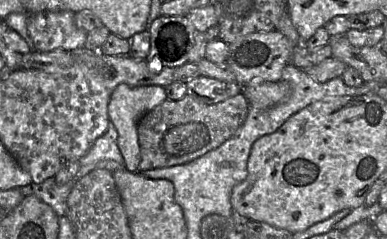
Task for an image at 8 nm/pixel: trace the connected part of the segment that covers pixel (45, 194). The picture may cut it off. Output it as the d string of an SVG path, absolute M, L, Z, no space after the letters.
M50 177L41 183L31 182L18 189L24 196L36 194L60 217L67 215L67 199L76 182L73 177L65 184L57 184L55 179Z

